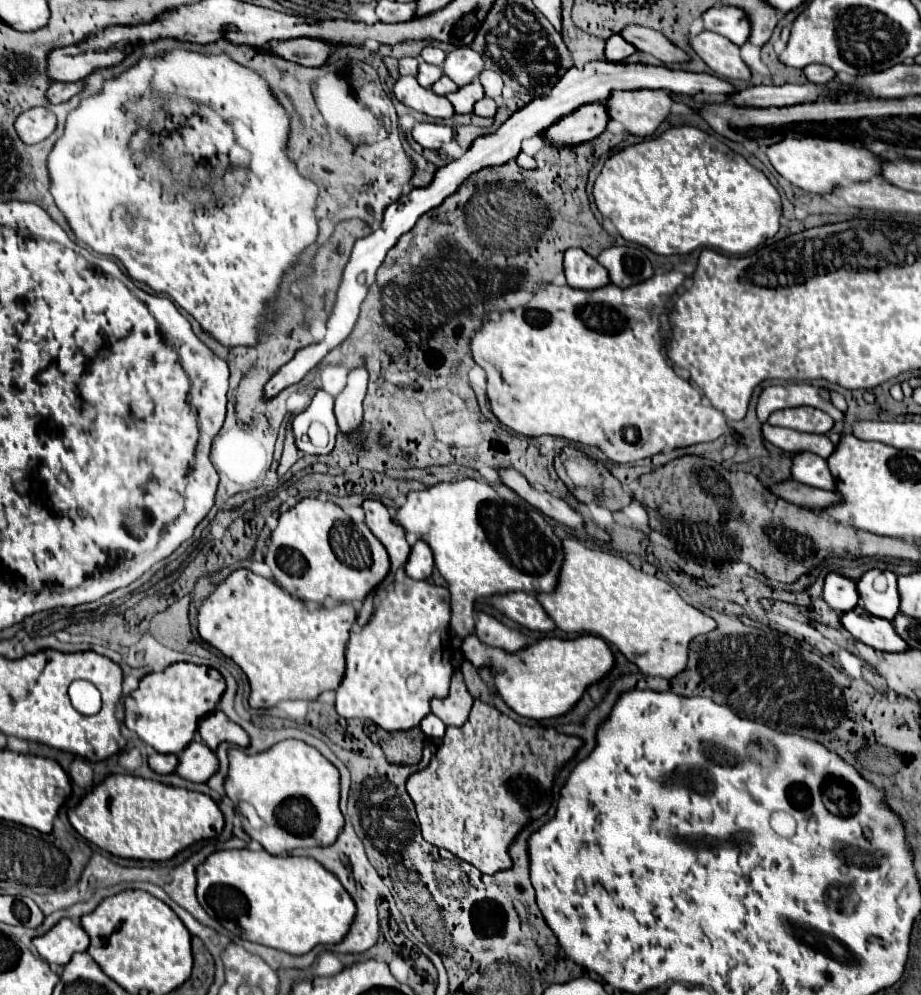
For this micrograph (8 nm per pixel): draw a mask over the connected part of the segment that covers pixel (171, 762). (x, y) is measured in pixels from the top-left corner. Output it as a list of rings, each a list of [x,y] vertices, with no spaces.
[[[150,754],[148,764],[158,774],[172,774],[178,766],[178,756],[176,754]]]

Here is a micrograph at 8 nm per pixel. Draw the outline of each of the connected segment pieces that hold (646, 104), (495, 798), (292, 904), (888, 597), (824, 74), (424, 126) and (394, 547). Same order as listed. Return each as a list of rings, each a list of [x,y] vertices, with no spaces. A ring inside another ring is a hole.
[[[614,90],[606,100],[606,110],[610,120],[616,120],[624,126],[626,132],[634,136],[650,136],[658,128],[658,124],[668,116],[672,98],[666,90]]]
[[[474,700],[464,726],[446,728],[442,746],[428,768],[412,774],[406,782],[424,840],[450,850],[484,874],[512,868],[508,846],[528,822],[548,812],[554,780],[582,744],[578,736],[558,734],[550,726],[522,726],[496,708]]]
[[[218,850],[206,858],[204,864],[196,870],[198,876],[198,902],[200,906],[218,920],[228,932],[268,946],[284,950],[294,956],[308,954],[316,944],[338,944],[348,934],[354,916],[356,904],[350,894],[344,890],[340,880],[326,870],[320,862],[308,856],[272,856],[266,850]]]
[[[870,570],[858,580],[856,590],[860,596],[862,608],[868,610],[868,614],[894,620],[900,606],[900,598],[896,590],[896,574],[892,574],[890,570],[884,570],[884,572]],[[872,572],[874,576],[868,576]]]
[[[812,64],[804,68],[804,76],[814,82],[814,84],[824,84],[828,80],[832,80],[836,74],[834,70],[828,70],[828,66],[820,66],[820,64]]]
[[[420,122],[412,128],[412,138],[422,146],[430,150],[440,150],[442,144],[452,140],[452,128],[442,126],[442,124],[430,124],[430,122]]]
[[[366,500],[364,502],[364,512],[366,512],[366,524],[372,530],[372,534],[386,546],[392,562],[392,574],[398,568],[404,568],[408,554],[410,554],[410,544],[406,542],[404,528],[394,522],[392,514],[380,500]]]

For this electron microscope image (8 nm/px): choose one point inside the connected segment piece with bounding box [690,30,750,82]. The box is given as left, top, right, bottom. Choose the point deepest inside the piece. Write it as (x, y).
(719, 54)

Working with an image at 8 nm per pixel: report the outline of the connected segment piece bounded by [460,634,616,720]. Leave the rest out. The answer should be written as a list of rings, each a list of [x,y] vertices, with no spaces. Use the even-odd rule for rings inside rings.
[[[470,634],[462,640],[460,650],[476,668],[490,664],[502,700],[518,716],[532,720],[564,716],[578,704],[586,688],[600,682],[616,664],[610,646],[598,636],[580,636],[574,640],[542,638],[538,644],[532,644],[518,654],[506,654],[482,644],[474,634]]]

